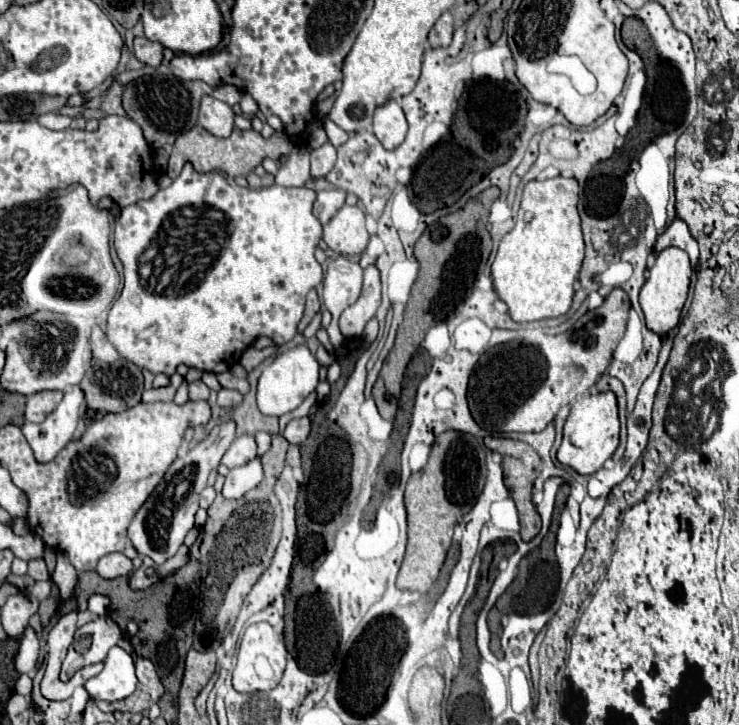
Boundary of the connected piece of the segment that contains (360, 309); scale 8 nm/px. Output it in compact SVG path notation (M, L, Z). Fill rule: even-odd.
M374 265L364 269L364 287L362 295L354 305L342 311L340 315L340 333L348 337L362 335L366 323L374 317L380 305L380 273Z

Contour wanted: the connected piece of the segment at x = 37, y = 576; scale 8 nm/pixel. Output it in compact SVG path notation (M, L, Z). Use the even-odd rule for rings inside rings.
M34 559L28 563L28 575L34 579L34 581L46 581L48 579L48 569L46 569L46 563L44 559Z

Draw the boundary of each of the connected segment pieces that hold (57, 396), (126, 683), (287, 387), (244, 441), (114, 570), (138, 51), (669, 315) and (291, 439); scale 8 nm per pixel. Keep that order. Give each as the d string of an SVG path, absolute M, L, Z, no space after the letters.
M42 391L42 393L32 393L26 399L26 421L32 423L42 423L58 405L58 401L62 401L62 391Z
M112 647L106 655L100 675L86 681L86 691L94 701L120 701L136 689L134 659L120 647Z
M298 345L292 347L288 351L284 351L282 355L278 355L260 375L258 381L258 409L264 415L274 415L280 417L284 413L294 411L304 399L306 395L310 395L316 385L318 385L318 361L316 357L308 351L306 345Z
M240 435L240 437L234 439L234 443L230 445L230 449L222 457L222 463L228 469L232 469L232 467L246 465L254 457L256 457L256 441L254 441L254 437L252 435Z
M110 553L98 561L96 571L104 579L114 579L114 577L124 577L132 571L132 561L124 553Z
M146 37L134 39L134 55L150 67L158 67L162 63L162 45L148 41Z
M678 247L664 249L658 253L654 267L648 271L648 279L640 291L640 305L646 317L646 325L650 331L658 335L666 335L670 329L674 329L680 321L680 311L684 307L688 287L690 287L690 277L692 277L692 267L686 251Z
M310 417L292 419L284 429L284 439L290 445L302 445L310 435Z

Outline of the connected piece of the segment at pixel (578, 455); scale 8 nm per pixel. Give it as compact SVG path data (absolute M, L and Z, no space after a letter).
M604 391L598 395L584 395L570 407L570 415L564 425L564 439L556 457L562 465L576 469L580 475L592 475L616 451L618 435L620 435L620 419L616 395L612 391Z

